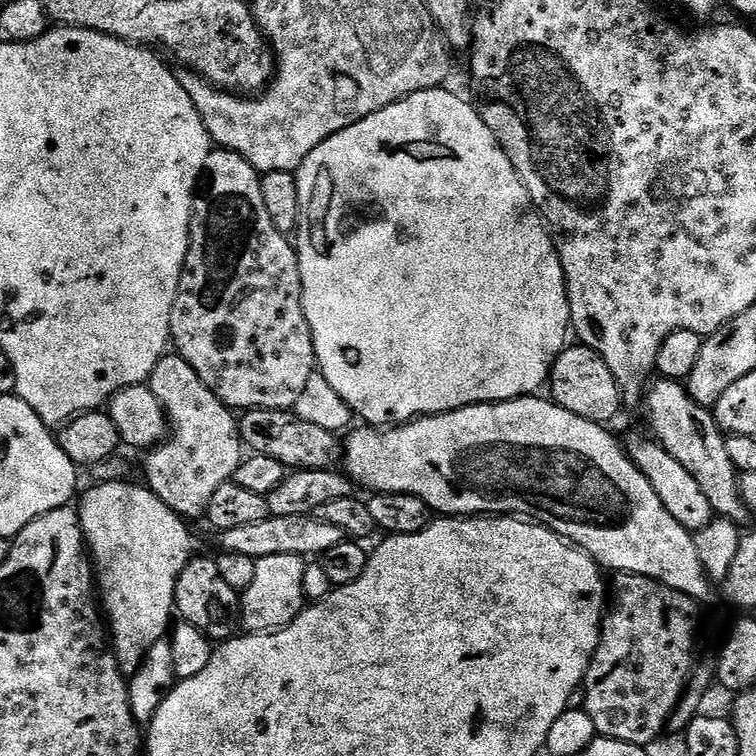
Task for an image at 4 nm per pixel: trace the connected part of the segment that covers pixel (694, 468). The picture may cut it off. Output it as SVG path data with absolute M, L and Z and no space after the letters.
M663 378L657 381L646 392L648 424L653 432L651 435L667 452L674 454L674 458L678 458L678 462L682 462L690 474L694 474L698 486L702 486L702 494L710 498L712 511L719 519L747 525L750 513L746 502L740 497L741 473L736 471L734 462L730 462L726 436L720 431L715 415L696 402L681 381Z

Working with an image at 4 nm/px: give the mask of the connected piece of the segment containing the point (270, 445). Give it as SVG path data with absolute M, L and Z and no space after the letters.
M250 408L239 417L238 423L241 441L255 455L278 458L278 462L282 462L285 469L332 470L341 463L341 437L330 430L322 430L322 426L314 426L314 422L306 422L295 411Z

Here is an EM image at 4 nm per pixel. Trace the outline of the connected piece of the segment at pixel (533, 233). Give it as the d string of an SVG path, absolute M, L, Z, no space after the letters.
M441 86L439 88L431 88L425 92L419 92L418 94L410 94L406 99L394 102L390 106L386 106L366 118L362 118L362 122L358 122L354 126L350 126L346 130L326 138L326 142L322 142L322 146L315 148L304 159L302 166L296 169L294 173L299 198L302 202L306 201L306 228L307 224L309 228L308 241L302 246L299 245L298 255L300 257L300 281L304 291L306 322L312 331L312 341L316 351L316 367L324 375L326 382L330 382L330 386L334 386L334 392L342 394L342 400L350 406L350 410L359 419L361 416L364 419L361 421L368 426L399 426L407 424L410 420L418 420L422 416L437 416L443 412L453 412L466 406L497 404L503 400L517 400L523 396L539 393L541 391L540 387L543 384L545 387L549 383L554 362L560 357L560 353L564 351L570 340L572 311L568 301L566 278L562 270L560 255L556 253L556 241L553 233L550 231L543 215L538 211L536 205L532 203L526 186L520 181L520 175L514 170L514 166L510 162L508 155L505 154L504 148L496 140L496 136L490 130L490 126L486 126L486 122L480 117L477 105L475 103L473 105L467 104L462 97L455 96L454 93L447 92L448 90L447 87Z

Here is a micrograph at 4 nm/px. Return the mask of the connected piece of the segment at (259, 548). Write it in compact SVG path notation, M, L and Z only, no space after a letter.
M269 515L262 522L253 522L251 526L238 526L234 530L219 533L220 548L234 554L246 554L255 560L261 560L274 554L294 554L305 558L320 558L326 550L338 546L346 538L346 533L330 522L316 520L311 516L281 516Z

